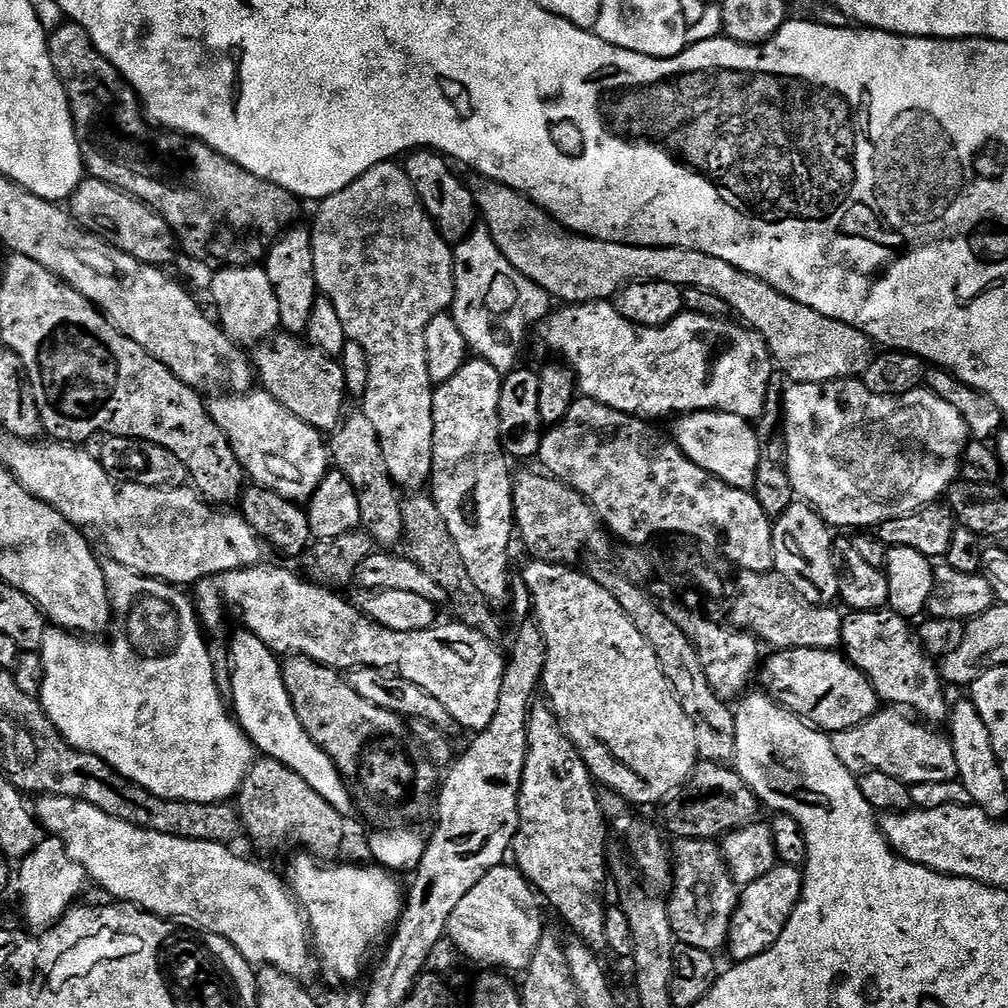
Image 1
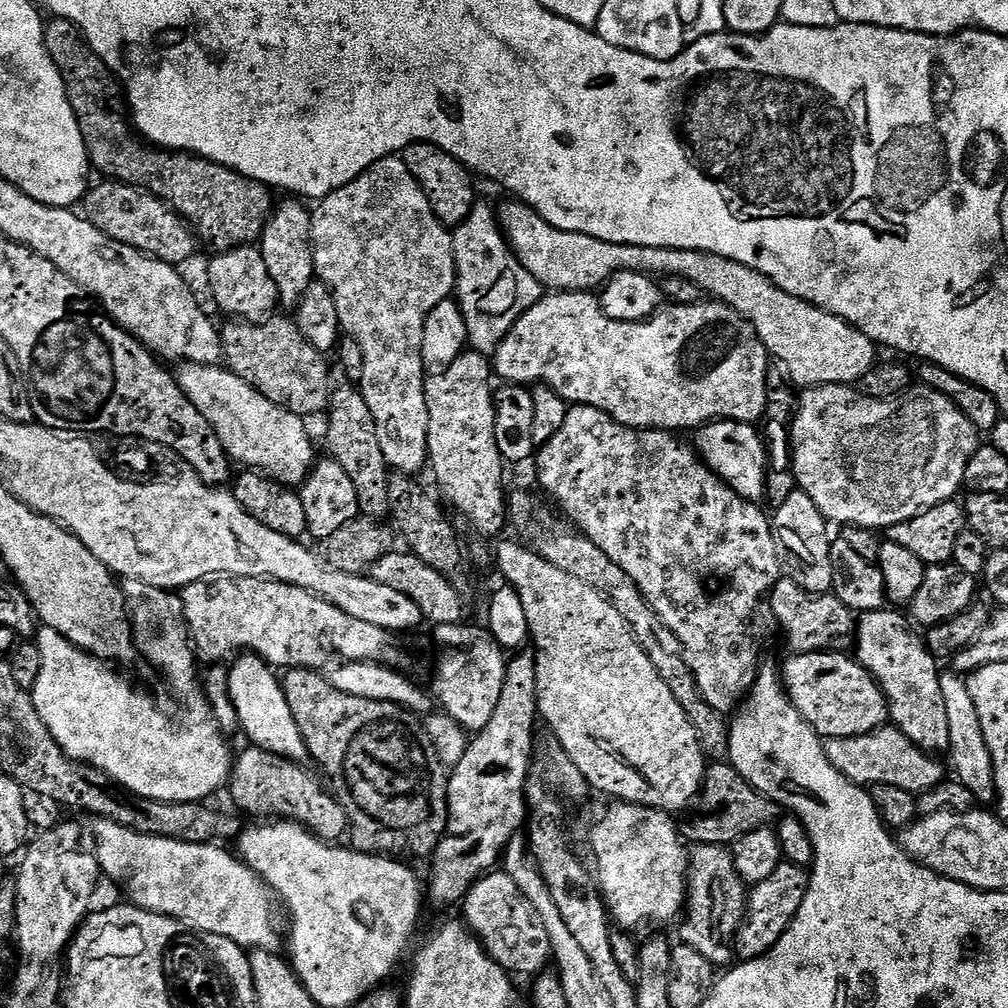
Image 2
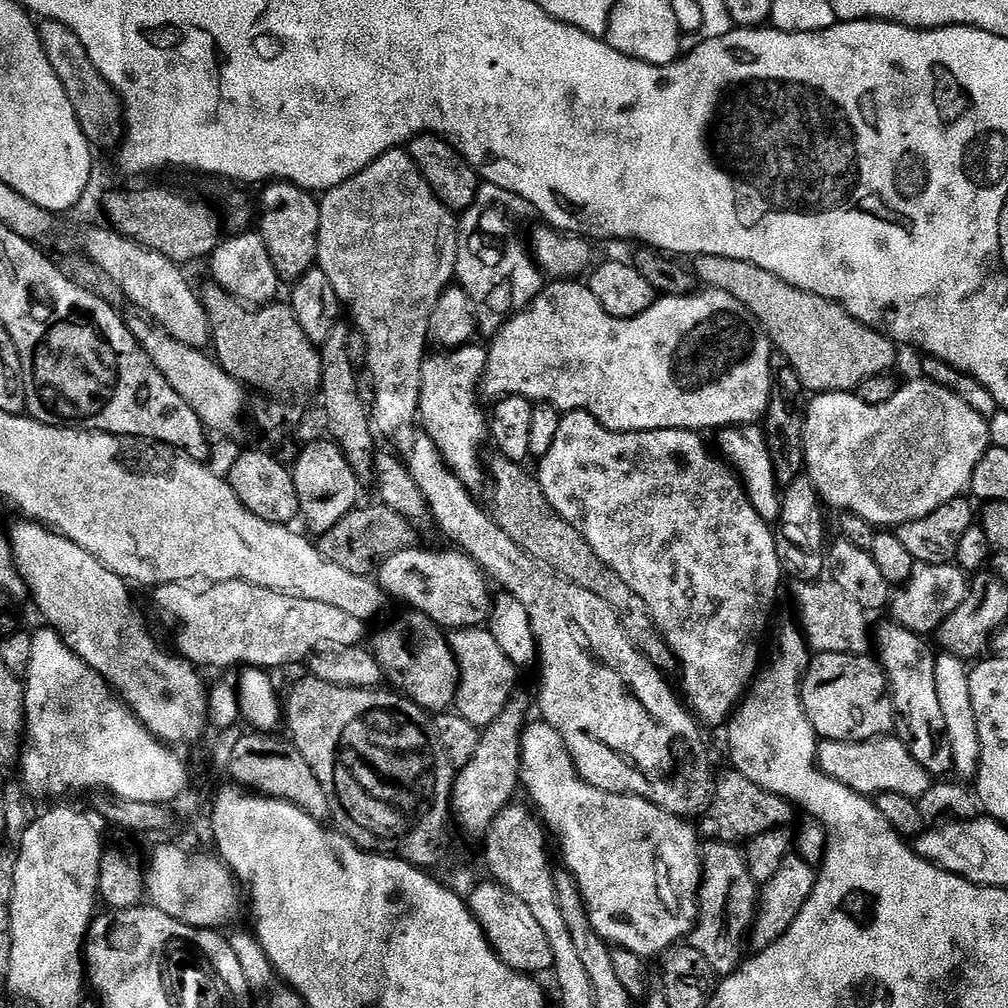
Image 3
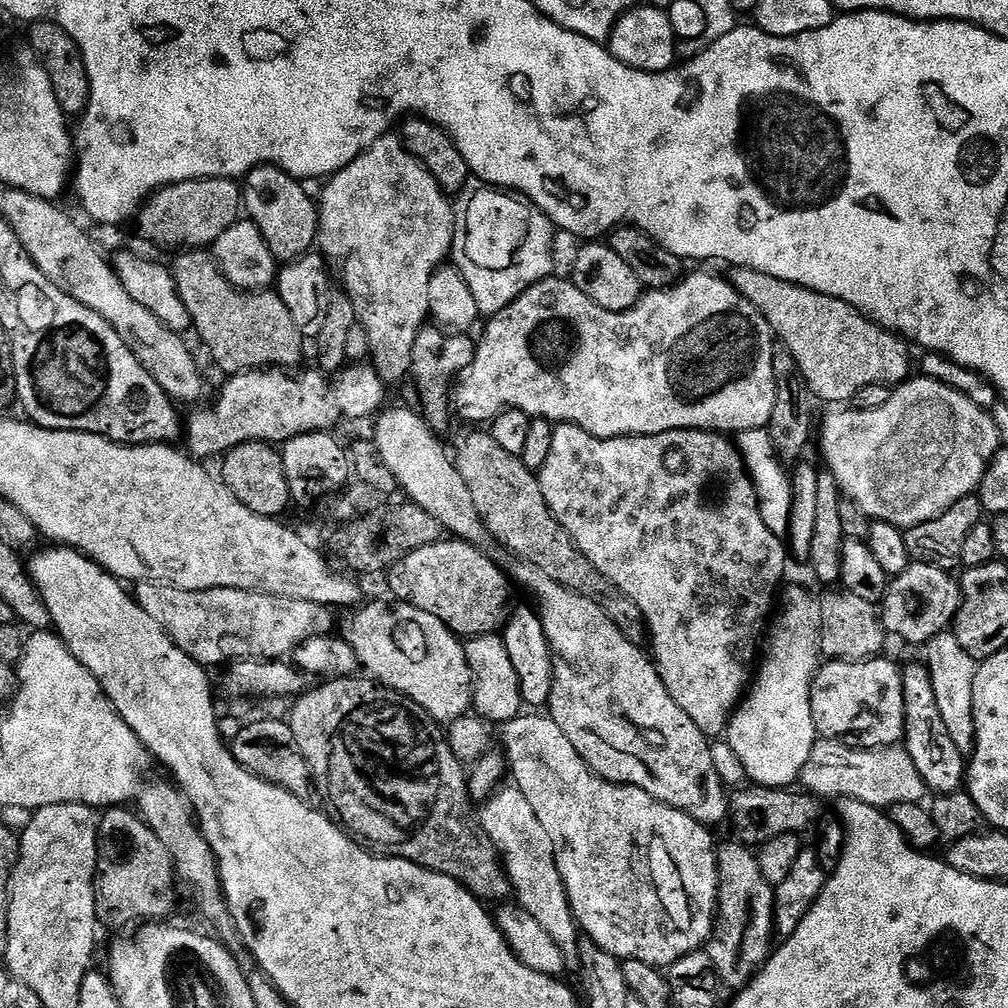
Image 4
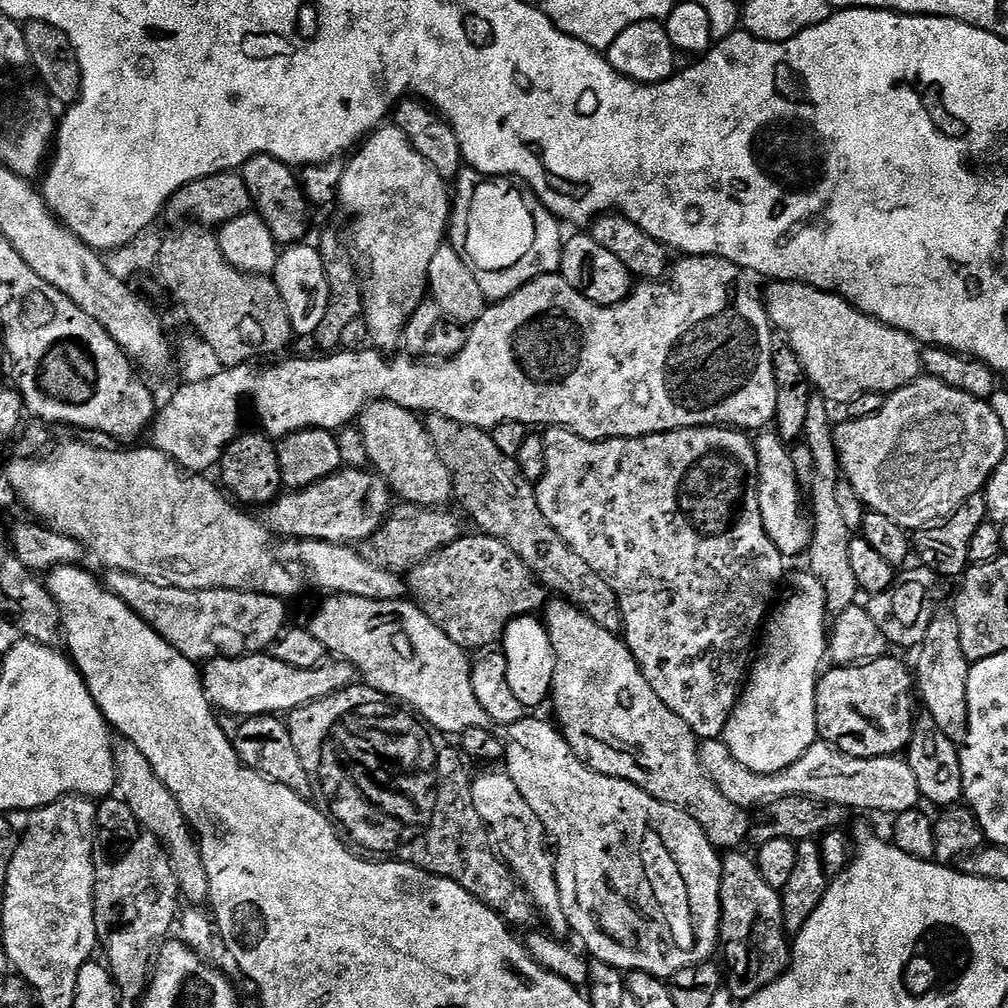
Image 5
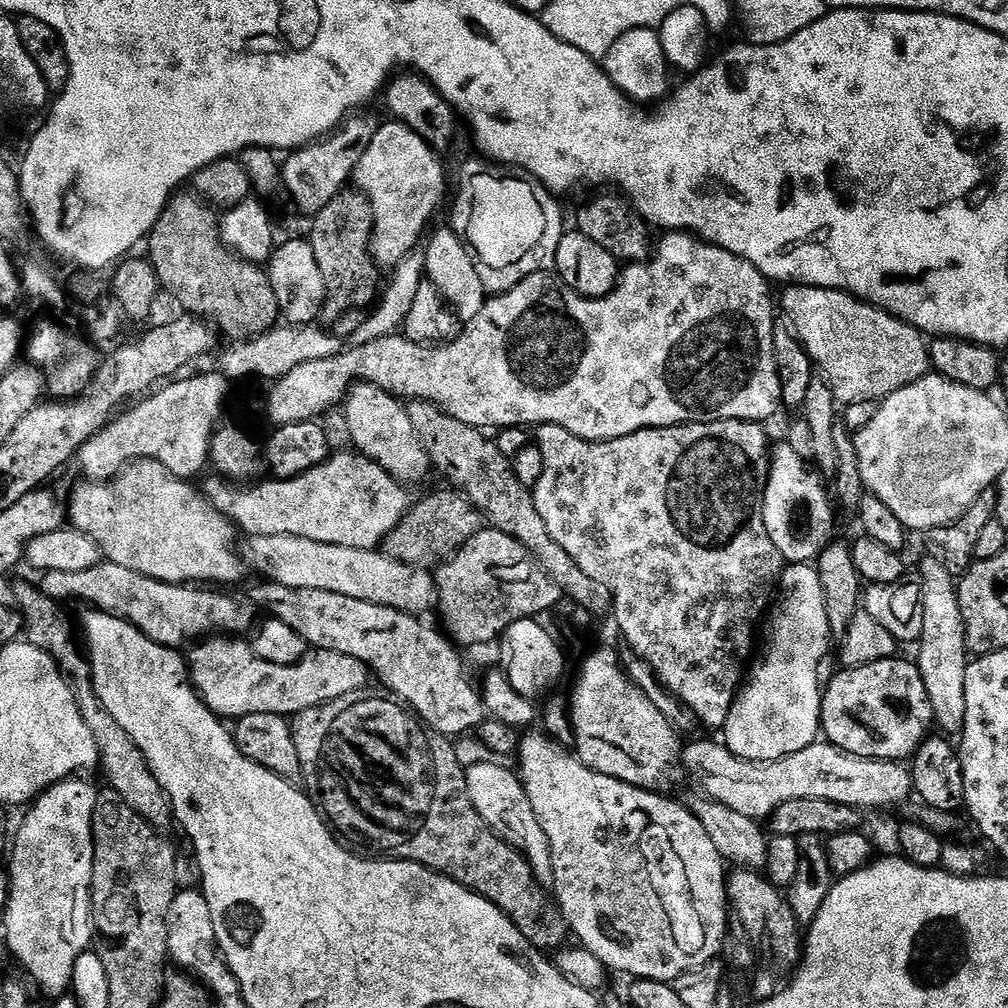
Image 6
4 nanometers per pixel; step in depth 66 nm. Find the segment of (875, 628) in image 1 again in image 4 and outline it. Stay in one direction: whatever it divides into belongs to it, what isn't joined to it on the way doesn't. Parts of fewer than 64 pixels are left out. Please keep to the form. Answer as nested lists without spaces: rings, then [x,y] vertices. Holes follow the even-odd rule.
[[[923,663],[904,664],[904,739],[902,747],[910,754],[910,762],[914,762],[918,774],[922,774],[922,782],[929,793],[945,796],[951,792],[961,791],[966,780],[965,753],[954,746],[950,734],[946,734],[946,722],[942,722],[942,713],[938,710],[938,702],[934,702],[934,690],[930,682],[930,674]]]

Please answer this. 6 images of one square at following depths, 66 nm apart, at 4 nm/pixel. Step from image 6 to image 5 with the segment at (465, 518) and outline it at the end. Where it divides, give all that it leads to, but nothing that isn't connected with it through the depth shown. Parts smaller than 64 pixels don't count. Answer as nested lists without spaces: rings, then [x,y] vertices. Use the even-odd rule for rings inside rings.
[[[397,503],[389,511],[384,525],[368,540],[363,541],[358,551],[361,556],[374,562],[374,566],[382,566],[391,572],[407,573],[435,552],[440,552],[460,539],[462,535],[460,520],[454,513],[447,512],[448,510],[444,506],[427,508],[421,504]]]

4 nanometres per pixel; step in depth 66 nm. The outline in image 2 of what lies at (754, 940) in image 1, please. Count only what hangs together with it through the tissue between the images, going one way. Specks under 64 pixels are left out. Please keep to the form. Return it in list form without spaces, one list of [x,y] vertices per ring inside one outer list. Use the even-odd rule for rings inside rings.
[[[782,862],[766,882],[758,882],[748,893],[748,907],[744,913],[744,922],[736,931],[734,952],[741,961],[753,960],[765,956],[796,917],[802,898],[806,898],[809,873],[803,868]]]

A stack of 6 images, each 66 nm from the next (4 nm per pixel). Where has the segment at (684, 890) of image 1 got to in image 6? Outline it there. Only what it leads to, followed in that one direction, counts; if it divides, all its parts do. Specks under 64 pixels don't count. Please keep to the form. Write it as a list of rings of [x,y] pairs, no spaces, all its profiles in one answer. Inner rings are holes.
[[[736,870],[727,877],[726,887],[728,889],[728,903],[734,913],[734,920],[744,927],[748,935],[747,943],[750,945],[756,957],[754,969],[756,973],[752,976],[752,992],[757,1001],[769,1000],[783,992],[788,986],[789,980],[796,975],[797,968],[804,954],[804,940],[802,939],[802,926],[794,918],[794,910],[790,910],[787,895],[781,889],[776,888],[756,870]]]

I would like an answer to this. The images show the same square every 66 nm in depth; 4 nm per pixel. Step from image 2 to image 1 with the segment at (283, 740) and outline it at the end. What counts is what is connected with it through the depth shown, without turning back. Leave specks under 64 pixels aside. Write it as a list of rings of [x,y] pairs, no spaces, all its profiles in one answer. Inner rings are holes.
[[[247,630],[239,631],[232,636],[232,700],[230,696],[230,704],[234,709],[235,719],[248,735],[248,739],[255,745],[257,753],[263,754],[267,759],[282,762],[282,766],[294,770],[294,774],[304,779],[321,798],[326,798],[326,802],[330,802],[334,810],[341,812],[345,818],[351,817],[352,808],[354,812],[354,797],[350,791],[350,785],[334,766],[330,754],[322,751],[314,742],[314,738],[310,738],[310,734],[302,730],[302,722],[298,722],[298,714],[294,714],[290,694],[286,694],[286,686],[280,673],[281,661],[276,653],[269,650],[266,642],[262,642],[262,638],[258,638]]]

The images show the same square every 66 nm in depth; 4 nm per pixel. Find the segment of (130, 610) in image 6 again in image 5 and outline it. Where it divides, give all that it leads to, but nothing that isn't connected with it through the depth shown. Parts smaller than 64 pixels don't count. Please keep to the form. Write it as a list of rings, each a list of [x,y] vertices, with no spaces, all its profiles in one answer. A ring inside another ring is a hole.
[[[133,572],[107,573],[106,587],[134,610],[178,654],[197,662],[218,656],[254,656],[264,654],[289,627],[288,608],[278,596],[261,596],[259,592],[239,592],[229,588],[182,590],[170,588]]]

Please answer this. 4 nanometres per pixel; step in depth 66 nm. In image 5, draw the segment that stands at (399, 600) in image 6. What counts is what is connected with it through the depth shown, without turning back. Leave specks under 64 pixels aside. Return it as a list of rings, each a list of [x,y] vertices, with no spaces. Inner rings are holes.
[[[302,540],[295,545],[296,556],[304,563],[312,580],[324,592],[338,595],[358,595],[368,599],[403,600],[406,596],[406,580],[401,573],[391,572],[382,566],[374,566],[355,547],[347,544],[331,544],[325,540]]]

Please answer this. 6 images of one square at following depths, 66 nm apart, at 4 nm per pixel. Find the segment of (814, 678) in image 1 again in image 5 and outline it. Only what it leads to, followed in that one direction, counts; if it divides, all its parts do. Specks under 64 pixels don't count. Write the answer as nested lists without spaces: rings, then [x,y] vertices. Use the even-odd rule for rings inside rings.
[[[879,656],[866,664],[832,666],[816,681],[816,731],[823,743],[831,744],[854,758],[895,756],[907,749],[914,731],[914,717],[918,712],[918,696],[914,691],[913,669],[895,660],[894,656]]]

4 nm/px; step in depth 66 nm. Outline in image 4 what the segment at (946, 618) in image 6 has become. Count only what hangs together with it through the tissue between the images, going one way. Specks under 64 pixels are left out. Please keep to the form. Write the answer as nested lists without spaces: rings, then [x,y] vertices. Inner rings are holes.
[[[955,631],[940,632],[926,645],[928,660],[926,667],[930,674],[930,682],[934,690],[934,702],[938,702],[938,710],[942,713],[942,722],[946,722],[946,734],[950,734],[954,746],[965,754],[971,753],[976,744],[974,734],[974,678],[978,661],[970,658],[966,650],[958,643]]]

